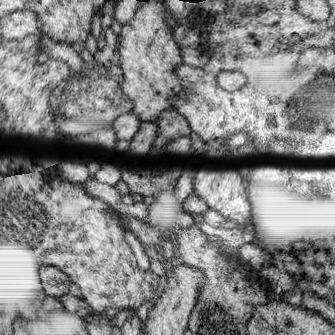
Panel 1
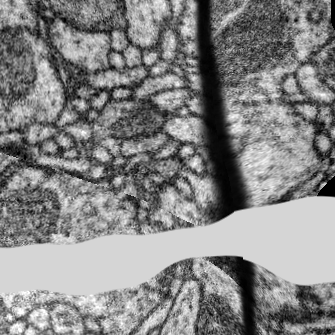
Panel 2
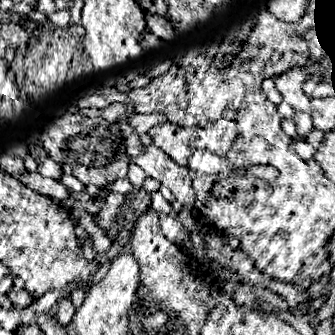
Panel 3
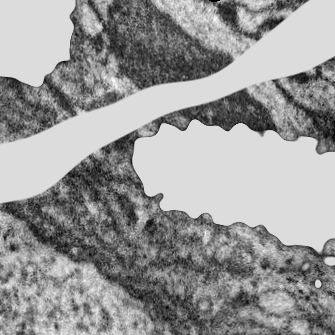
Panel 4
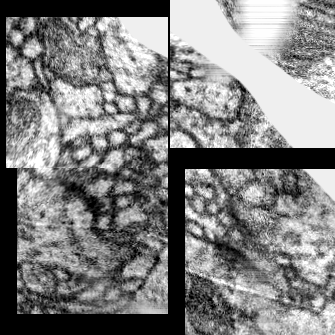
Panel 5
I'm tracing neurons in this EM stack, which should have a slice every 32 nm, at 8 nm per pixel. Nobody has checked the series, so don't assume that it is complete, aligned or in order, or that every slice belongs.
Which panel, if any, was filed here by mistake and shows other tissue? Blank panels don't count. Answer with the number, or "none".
4

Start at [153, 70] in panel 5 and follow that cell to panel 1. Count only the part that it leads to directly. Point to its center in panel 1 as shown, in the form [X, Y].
[147, 49]

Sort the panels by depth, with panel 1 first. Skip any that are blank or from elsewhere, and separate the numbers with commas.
1, 3, 2, 5

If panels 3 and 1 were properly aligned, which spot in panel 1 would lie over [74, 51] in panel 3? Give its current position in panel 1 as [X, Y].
[114, 88]

